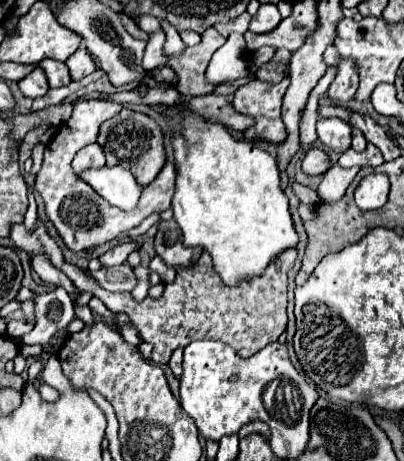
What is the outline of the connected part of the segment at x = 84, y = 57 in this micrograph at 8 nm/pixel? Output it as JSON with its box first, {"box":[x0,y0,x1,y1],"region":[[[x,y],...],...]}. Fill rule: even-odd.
{"box":[65,48,95,80],"region":[[[79,48],[73,56],[67,58],[65,64],[69,66],[73,80],[79,80],[79,78],[83,78],[83,76],[87,76],[95,70],[95,62],[93,62],[91,54],[85,48]]]}

